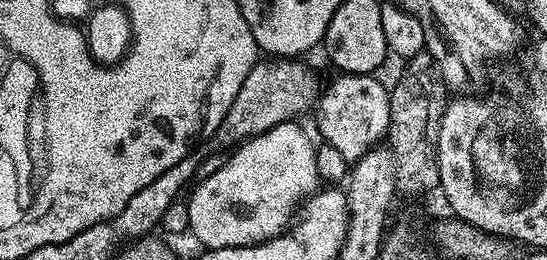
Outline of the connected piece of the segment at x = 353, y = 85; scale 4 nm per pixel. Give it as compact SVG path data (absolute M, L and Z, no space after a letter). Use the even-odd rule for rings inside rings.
M339 73L337 77L327 90L325 87L321 91L313 114L318 121L318 130L322 133L321 141L337 148L344 160L353 164L387 137L390 129L390 95L387 87L382 87L377 77L369 74Z

